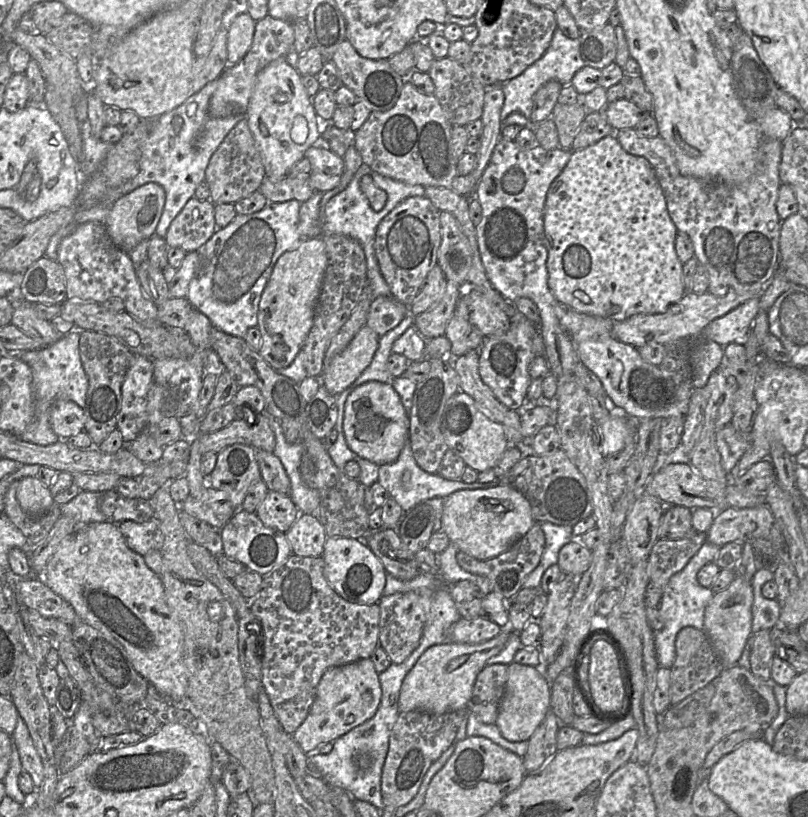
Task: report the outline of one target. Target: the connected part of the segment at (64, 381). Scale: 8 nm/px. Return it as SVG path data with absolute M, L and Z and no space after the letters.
M76 328L72 329L63 334L59 341L42 349L2 351L2 355L17 357L25 362L31 368L33 375L34 419L23 433L16 435L21 440L42 446L54 444L60 440L49 422L49 409L54 400L68 399L84 408L88 377L83 369L79 354L80 331Z

